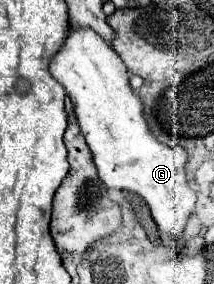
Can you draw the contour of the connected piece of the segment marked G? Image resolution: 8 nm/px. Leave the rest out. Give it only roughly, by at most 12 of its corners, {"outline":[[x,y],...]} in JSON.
{"outline":[[69,26],[49,72],[105,188],[141,196],[183,254],[197,196],[117,52]]}

